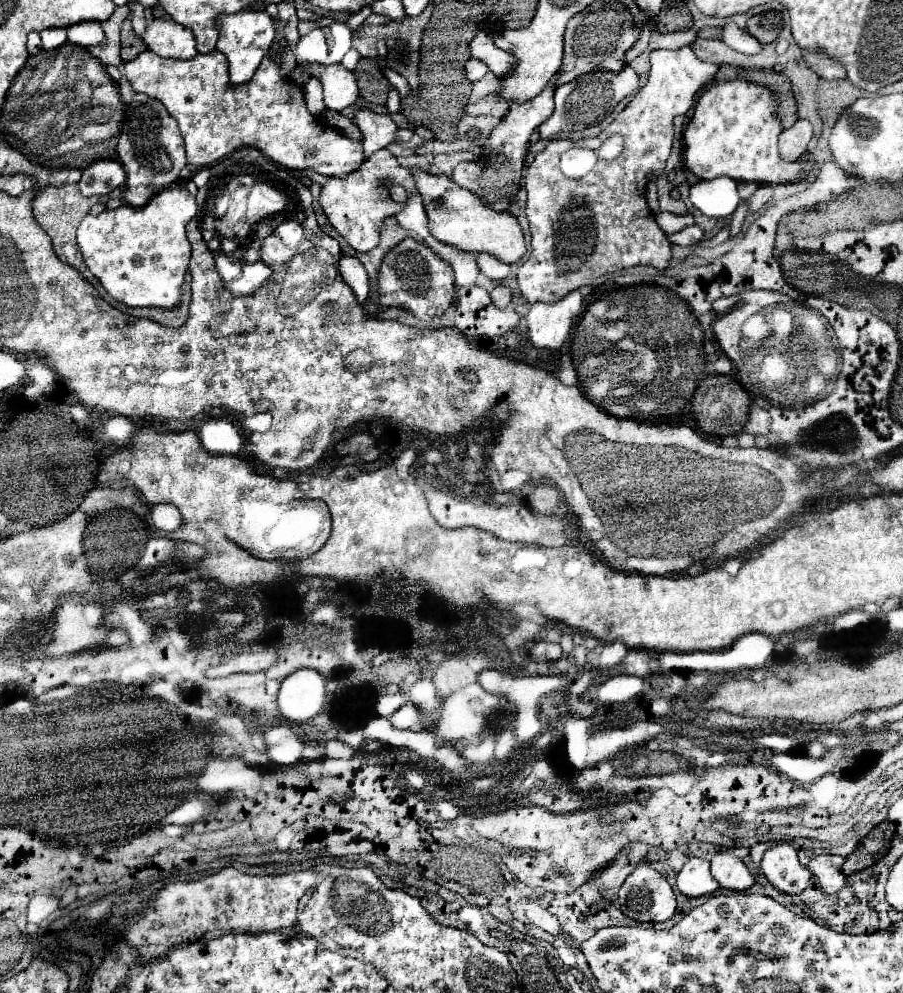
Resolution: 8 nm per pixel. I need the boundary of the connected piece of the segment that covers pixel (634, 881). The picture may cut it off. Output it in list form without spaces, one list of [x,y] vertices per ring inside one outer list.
[[[645,863],[637,865],[621,885],[619,905],[623,915],[635,921],[667,921],[677,909],[667,879]]]

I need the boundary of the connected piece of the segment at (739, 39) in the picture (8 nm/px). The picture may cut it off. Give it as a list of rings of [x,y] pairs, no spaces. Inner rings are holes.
[[[729,23],[729,25],[725,25],[723,27],[723,41],[731,47],[731,49],[735,49],[735,51],[739,51],[739,53],[745,53],[745,55],[757,55],[757,53],[761,53],[761,49],[763,49],[763,45],[757,41],[757,39],[753,39],[747,31],[741,31],[737,25],[733,25],[733,23]]]

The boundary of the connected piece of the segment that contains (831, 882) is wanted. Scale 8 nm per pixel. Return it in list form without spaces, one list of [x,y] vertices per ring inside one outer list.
[[[817,855],[809,861],[807,869],[819,881],[825,893],[837,893],[845,885],[845,875],[841,871],[843,861],[845,859],[839,855]]]

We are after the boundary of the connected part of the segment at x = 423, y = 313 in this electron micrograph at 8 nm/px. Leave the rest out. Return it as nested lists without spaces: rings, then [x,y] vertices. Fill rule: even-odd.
[[[405,239],[393,247],[383,259],[379,271],[379,301],[387,307],[401,307],[411,311],[415,317],[429,321],[441,315],[451,303],[455,293],[455,277],[451,265],[437,257],[431,249],[417,243],[415,239]]]

